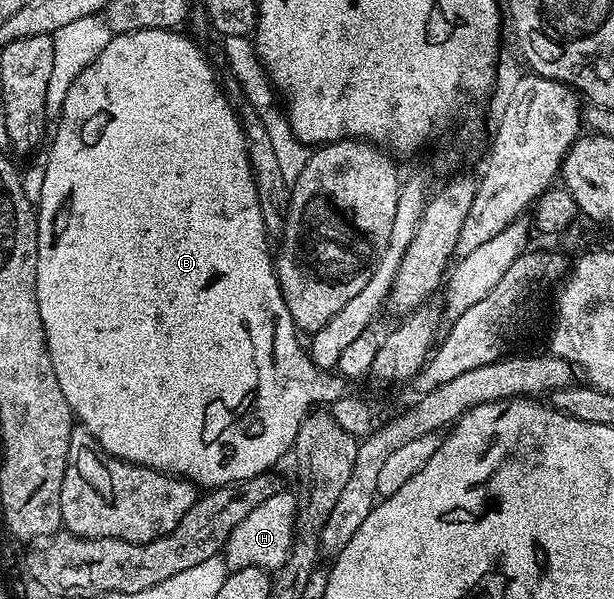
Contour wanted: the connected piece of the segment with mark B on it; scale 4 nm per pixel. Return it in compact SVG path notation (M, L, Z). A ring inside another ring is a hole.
M138 29L138 30L137 30L137 31L135 31L135 32L134 32L134 33L122 33L122 34L121 34L121 35L117 35L117 34L113 34L113 37L112 37L112 39L111 39L111 40L110 40L110 41L109 41L109 42L108 42L108 44L107 44L107 45L106 45L106 49L102 49L102 53L98 53L98 57L97 57L97 58L96 58L96 60L95 60L95 61L94 61L94 62L93 62L93 63L92 63L92 64L90 64L90 66L88 66L88 67L87 67L87 68L86 68L86 69L82 69L82 73L78 73L78 77L77 77L77 78L76 78L76 80L75 80L75 81L74 81L74 85L70 85L70 93L66 93L66 101L65 101L65 102L64 102L64 104L63 104L63 105L62 105L62 109L61 109L61 110L60 110L60 114L59 114L59 119L58 119L58 122L60 122L60 124L58 124L58 125L57 125L57 127L56 127L56 136L54 136L54 137L53 137L53 139L52 139L52 148L50 148L50 149L49 149L49 151L48 151L48 163L47 163L47 162L45 162L45 163L44 163L44 164L43 164L43 169L44 169L44 176L43 176L43 177L42 177L42 193L41 193L41 194L40 194L40 198L39 198L39 200L38 200L38 206L37 206L37 207L36 207L36 208L35 208L35 213L36 213L36 236L37 236L37 237L38 237L38 269L37 269L37 270L36 270L36 300L37 300L37 301L38 301L38 313L42 313L42 325L43 325L43 326L44 326L44 332L45 332L45 333L46 333L46 341L47 341L47 342L48 342L48 352L49 352L49 353L50 353L50 361L51 361L51 362L52 362L52 364L53 364L53 365L54 365L54 377L58 377L58 385L59 385L59 386L60 386L60 388L61 388L61 389L62 389L62 397L66 397L66 405L70 405L70 409L71 409L71 410L72 410L72 414L73 414L73 416L75 416L75 418L76 418L76 419L77 419L77 420L78 420L78 423L79 423L79 426L81 426L81 427L84 427L84 428L85 428L85 429L87 429L87 431L88 431L88 432L90 432L90 433L91 433L91 435L93 435L93 436L94 436L94 438L96 438L96 442L97 442L97 444L98 444L98 447L99 447L99 450L101 450L101 451L103 451L103 452L105 452L105 453L107 453L107 454L109 454L109 455L113 455L113 456L114 456L114 458L116 458L116 459L124 459L124 460L126 460L126 461L127 461L127 463L134 463L134 464L136 464L136 466L137 466L137 467L149 467L149 468L150 468L150 469L154 469L154 470L155 470L155 471L161 471L161 472L162 472L162 474L164 474L164 475L170 475L170 476L173 476L173 477L175 477L175 478L178 478L178 479L188 479L188 480L190 480L190 482L192 482L192 483L194 483L194 484L196 484L196 486L197 486L197 488L200 488L200 489L215 489L215 488L217 488L217 487L225 487L225 486L226 486L226 485L230 485L230 484L231 484L231 483L245 483L245 482L246 482L246 481L247 481L247 479L252 479L252 478L254 478L254 476L255 476L255 475L263 475L263 474L265 474L265 473L268 473L268 472L271 472L271 471L272 471L272 470L273 470L273 468L275 468L275 467L276 467L276 466L277 466L277 464L279 464L279 462L280 462L280 460L281 460L281 459L282 459L282 457L283 457L283 455L284 455L284 454L285 454L285 453L287 453L287 451L288 451L288 450L290 450L290 449L292 449L292 447L293 447L293 446L294 446L294 445L295 445L295 437L296 437L296 436L297 436L297 434L298 434L298 425L300 425L300 424L301 424L301 422L302 422L302 420L303 420L303 419L304 419L304 418L306 418L306 417L307 417L307 416L308 416L308 414L309 414L309 412L311 412L311 411L312 411L312 410L313 410L313 408L315 408L315 407L318 407L318 406L321 406L321 405L322 405L322 403L321 403L321 401L322 401L322 399L321 399L321 397L322 397L322 398L324 398L324 399L325 399L325 401L328 401L328 400L333 400L333 399L337 399L337 398L338 398L338 397L342 397L342 396L344 396L344 395L349 395L349 394L351 394L351 391L352 391L352 385L351 385L351 382L350 382L350 381L349 381L349 380L347 380L347 379L346 379L346 378L345 378L345 377L344 377L344 376L341 376L341 375L339 375L339 374L338 374L338 373L337 373L337 372L334 372L334 371L331 371L331 372L329 372L329 371L323 371L323 370L321 370L321 368L320 368L320 367L318 367L318 366L316 366L316 365L314 365L314 363L313 363L313 361L312 361L312 357L311 357L311 354L309 354L309 352L308 352L308 351L307 351L307 350L306 350L306 347L305 347L305 344L304 344L304 347L303 347L303 345L302 345L302 344L300 344L300 339L301 339L301 336L300 336L300 335L299 335L299 334L298 334L298 332L297 332L297 329L296 329L296 326L295 326L295 325L294 325L294 321L293 321L293 320L292 320L292 318L291 318L291 317L290 317L290 309L286 309L286 301L285 301L285 300L284 300L284 298L283 298L283 297L282 297L282 289L281 289L281 288L280 288L280 286L279 286L279 285L278 285L278 277L277 277L277 276L276 276L276 264L275 264L275 262L274 262L274 251L273 251L273 248L272 248L272 247L271 247L271 246L270 246L270 240L269 240L269 238L268 238L268 234L267 234L267 233L266 233L266 229L265 229L265 228L264 228L264 222L263 222L263 221L262 221L262 209L261 209L261 208L260 208L260 206L259 206L259 205L258 205L258 189L257 189L257 188L256 188L256 186L255 186L255 185L254 185L254 177L253 177L253 176L252 176L252 166L251 166L251 165L250 165L250 161L249 161L249 160L248 160L248 140L247 140L247 139L245 139L245 138L244 138L244 127L243 127L243 126L242 126L242 125L241 125L241 124L240 124L240 116L239 116L239 115L237 115L237 113L236 113L236 110L234 110L234 109L233 109L233 108L232 108L232 107L231 107L231 105L229 105L229 103L228 103L228 96L227 96L227 95L225 95L225 93L224 93L224 89L223 89L223 86L222 86L222 83L221 83L221 80L220 80L220 79L219 79L219 78L218 78L218 79L217 79L217 80L216 80L216 71L215 71L215 69L214 69L214 68L212 68L212 63L211 63L211 61L210 61L210 60L208 60L208 59L207 59L207 57L206 57L206 56L204 56L204 51L203 51L203 49L202 49L202 48L200 48L200 47L199 47L199 45L198 45L198 44L196 44L196 43L195 43L195 41L194 41L194 40L192 40L192 39L187 39L187 37L186 37L186 36L184 36L184 35L179 35L179 34L180 34L180 33L181 33L181 32L180 32L180 31L179 31L179 30L176 30L176 29ZM311 374L312 374L312 379L313 379L313 381L314 381L314 382L316 382L316 383L320 383L320 387L321 387L321 391L320 391L320 395L321 395L321 397L320 397L320 395L319 395L319 393L318 393L318 392L316 392L316 391L312 391L312 379L311 379L311 377L310 377L310 375L311 375Z

